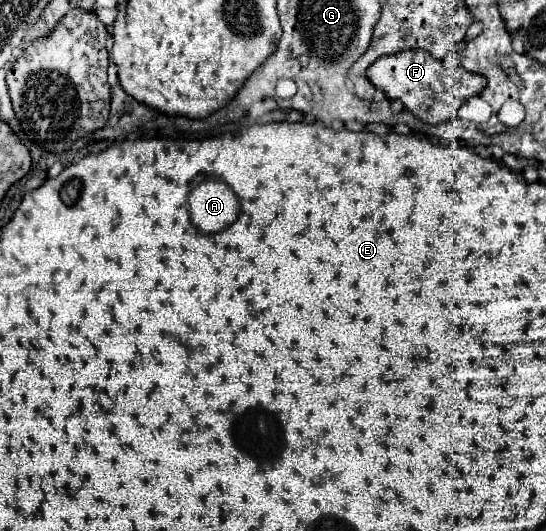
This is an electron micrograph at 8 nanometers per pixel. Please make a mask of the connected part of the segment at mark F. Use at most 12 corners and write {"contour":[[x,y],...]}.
{"contour":[[426,50],[380,56],[368,78],[426,124],[486,86]]}

